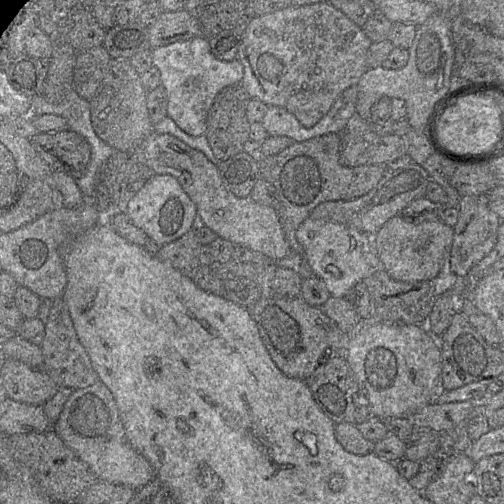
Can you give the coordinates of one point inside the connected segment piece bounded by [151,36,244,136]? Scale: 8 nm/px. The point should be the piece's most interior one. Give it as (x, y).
(192, 77)

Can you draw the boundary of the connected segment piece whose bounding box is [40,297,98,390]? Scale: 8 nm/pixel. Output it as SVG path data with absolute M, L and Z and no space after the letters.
M62 297L53 301L47 320L45 332L40 345L44 358L44 371L58 387L67 387L72 390L85 388L98 380L85 348L80 343L67 305Z

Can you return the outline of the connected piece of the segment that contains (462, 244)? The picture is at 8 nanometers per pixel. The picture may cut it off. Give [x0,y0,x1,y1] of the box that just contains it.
[450,196,500,279]

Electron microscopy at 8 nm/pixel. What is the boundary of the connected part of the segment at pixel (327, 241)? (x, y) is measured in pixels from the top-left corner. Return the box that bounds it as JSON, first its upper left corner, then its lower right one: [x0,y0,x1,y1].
[296,218,379,297]

